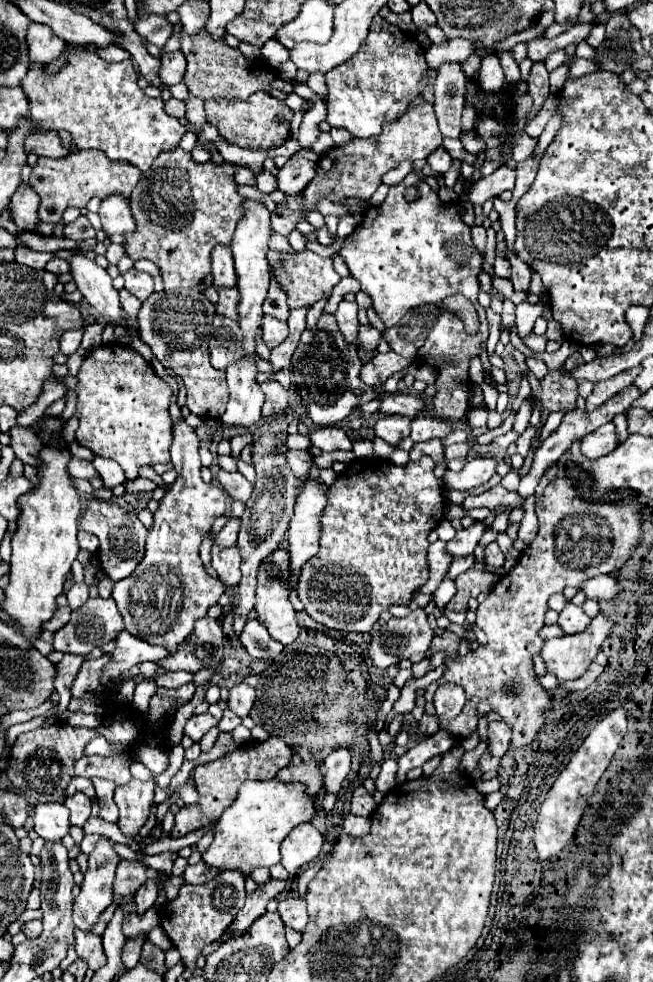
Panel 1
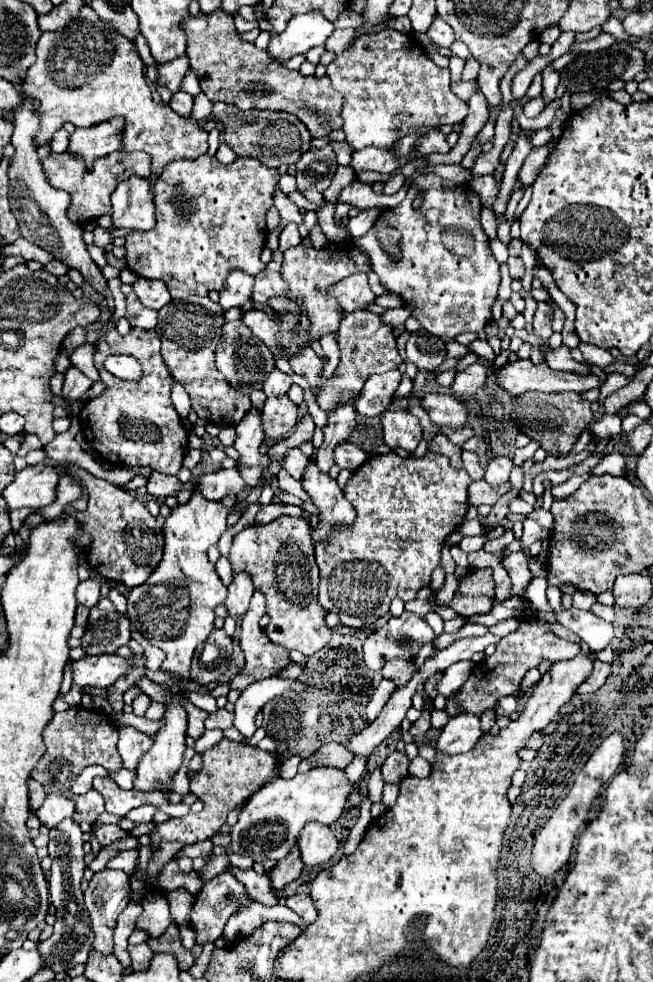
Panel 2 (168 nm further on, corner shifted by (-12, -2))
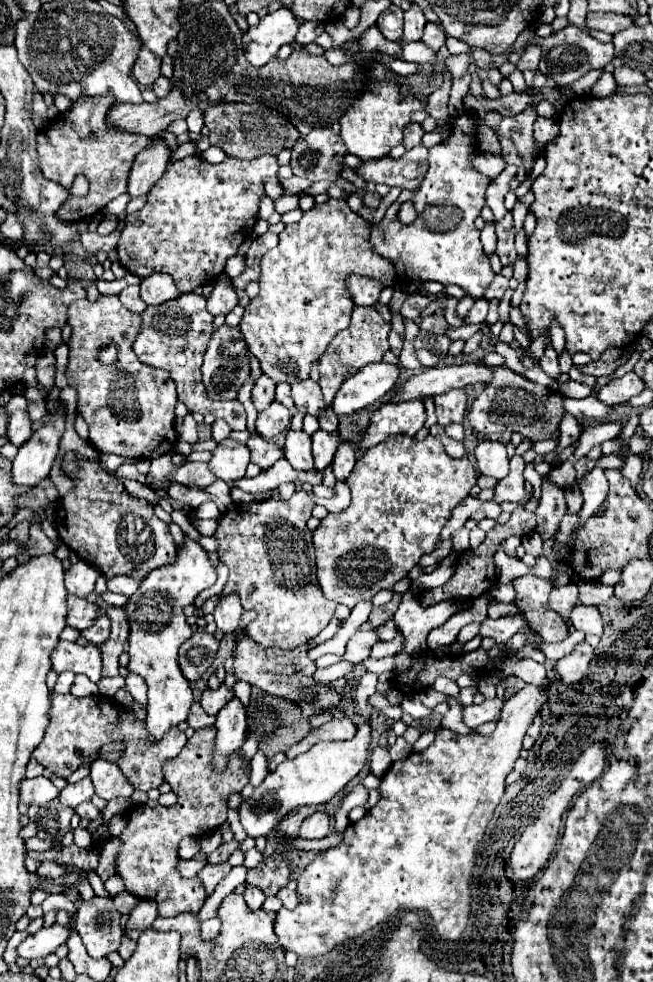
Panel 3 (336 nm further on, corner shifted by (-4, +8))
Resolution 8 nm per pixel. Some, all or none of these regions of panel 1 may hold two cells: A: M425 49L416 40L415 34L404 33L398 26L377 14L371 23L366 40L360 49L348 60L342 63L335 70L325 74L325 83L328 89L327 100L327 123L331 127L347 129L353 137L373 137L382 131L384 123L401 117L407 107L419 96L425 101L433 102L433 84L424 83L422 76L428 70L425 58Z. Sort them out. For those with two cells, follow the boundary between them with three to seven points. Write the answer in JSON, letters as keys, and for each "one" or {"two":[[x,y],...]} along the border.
{"A":"one"}

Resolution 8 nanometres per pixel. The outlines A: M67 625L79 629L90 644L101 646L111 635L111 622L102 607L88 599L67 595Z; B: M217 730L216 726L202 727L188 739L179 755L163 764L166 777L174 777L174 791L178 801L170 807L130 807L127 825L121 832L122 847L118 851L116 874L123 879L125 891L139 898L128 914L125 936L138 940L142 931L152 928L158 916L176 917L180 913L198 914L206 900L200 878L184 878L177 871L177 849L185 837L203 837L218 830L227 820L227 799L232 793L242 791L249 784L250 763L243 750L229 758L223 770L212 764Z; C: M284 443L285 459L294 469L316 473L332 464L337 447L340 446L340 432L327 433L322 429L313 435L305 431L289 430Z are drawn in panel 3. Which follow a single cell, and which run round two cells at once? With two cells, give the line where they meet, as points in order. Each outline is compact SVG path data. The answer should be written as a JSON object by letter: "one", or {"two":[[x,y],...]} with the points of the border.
{"A":{"two":[[97,606],[96,611],[98,613],[92,620],[91,625],[80,631]]},"B":{"two":[[139,898],[151,898],[156,904],[159,915]]},"C":{"two":[[311,436],[311,452],[314,466],[317,469]]}}

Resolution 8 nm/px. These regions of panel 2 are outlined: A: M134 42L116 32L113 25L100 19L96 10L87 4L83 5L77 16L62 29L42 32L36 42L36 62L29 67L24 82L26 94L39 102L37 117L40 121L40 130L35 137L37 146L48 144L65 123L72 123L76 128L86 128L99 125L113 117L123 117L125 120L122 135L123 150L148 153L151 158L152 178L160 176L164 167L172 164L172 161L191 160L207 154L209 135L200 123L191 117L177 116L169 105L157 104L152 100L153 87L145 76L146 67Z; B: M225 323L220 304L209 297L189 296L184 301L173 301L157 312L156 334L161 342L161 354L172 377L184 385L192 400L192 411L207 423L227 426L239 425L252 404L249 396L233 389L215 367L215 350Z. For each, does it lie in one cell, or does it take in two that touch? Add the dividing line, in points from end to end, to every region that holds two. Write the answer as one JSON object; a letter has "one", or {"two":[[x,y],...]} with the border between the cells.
{"A":"one","B":"one"}

